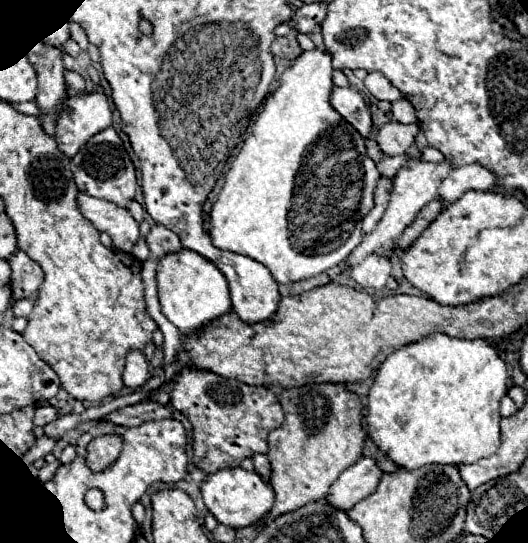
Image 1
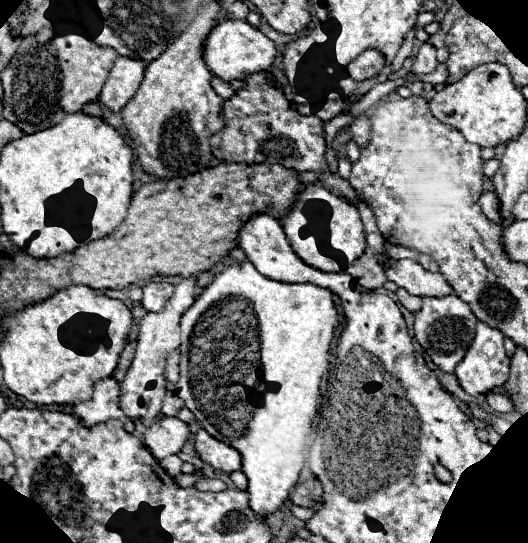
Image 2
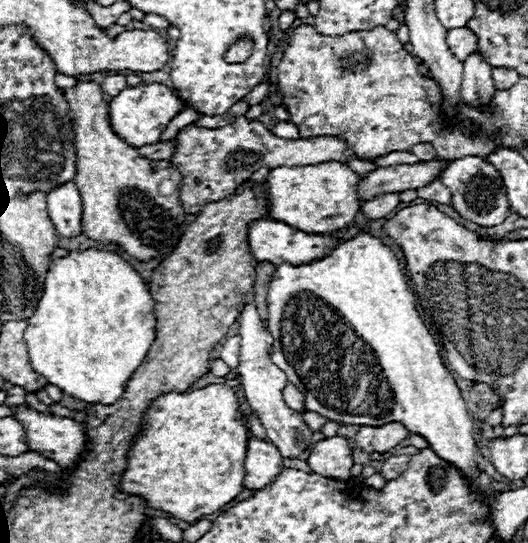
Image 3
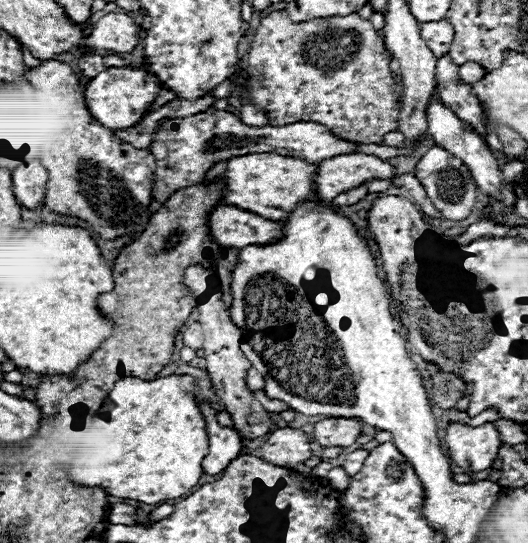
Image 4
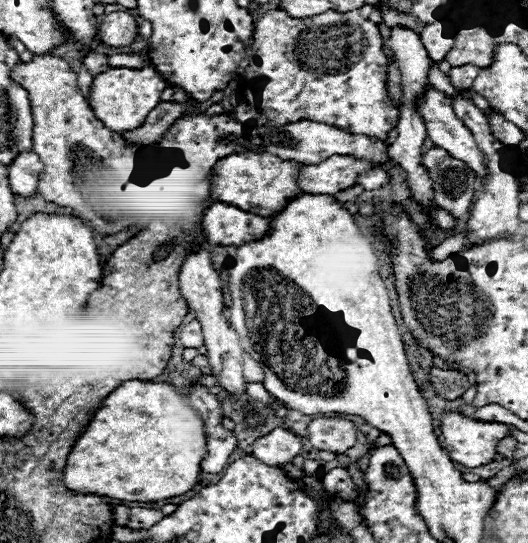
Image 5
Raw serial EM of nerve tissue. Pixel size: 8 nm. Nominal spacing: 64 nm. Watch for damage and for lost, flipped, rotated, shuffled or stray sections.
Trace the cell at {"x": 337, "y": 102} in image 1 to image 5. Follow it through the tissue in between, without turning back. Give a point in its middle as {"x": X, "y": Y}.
{"x": 334, "y": 435}

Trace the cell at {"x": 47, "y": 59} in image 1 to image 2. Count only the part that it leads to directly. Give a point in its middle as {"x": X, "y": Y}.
{"x": 520, "y": 385}

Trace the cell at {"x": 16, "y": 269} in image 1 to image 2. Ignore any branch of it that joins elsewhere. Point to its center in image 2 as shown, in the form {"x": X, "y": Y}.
{"x": 489, "y": 204}

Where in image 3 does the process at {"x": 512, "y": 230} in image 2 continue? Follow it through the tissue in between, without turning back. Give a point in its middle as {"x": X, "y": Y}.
{"x": 478, "y": 87}

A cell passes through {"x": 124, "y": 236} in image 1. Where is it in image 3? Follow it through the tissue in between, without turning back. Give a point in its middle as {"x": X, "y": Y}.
{"x": 406, "y": 176}

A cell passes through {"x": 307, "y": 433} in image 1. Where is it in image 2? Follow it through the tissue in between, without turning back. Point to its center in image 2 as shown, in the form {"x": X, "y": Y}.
{"x": 170, "y": 120}

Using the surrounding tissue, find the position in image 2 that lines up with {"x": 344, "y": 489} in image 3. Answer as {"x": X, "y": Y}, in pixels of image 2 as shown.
{"x": 150, "y": 468}

